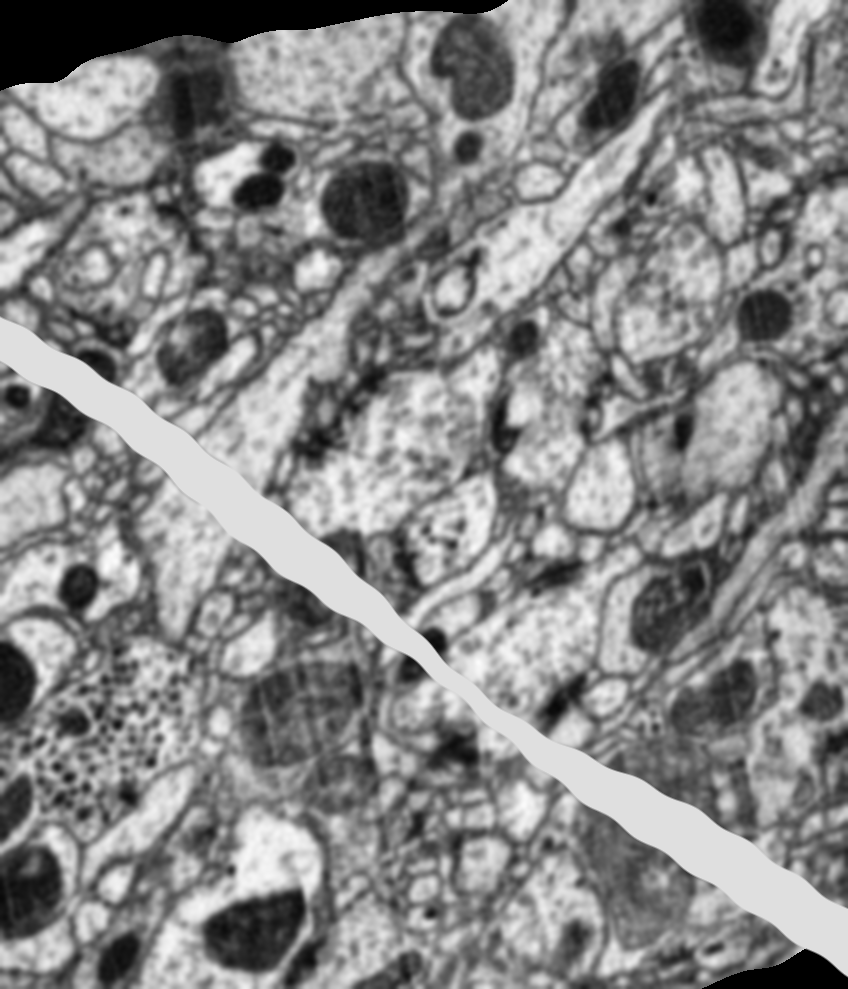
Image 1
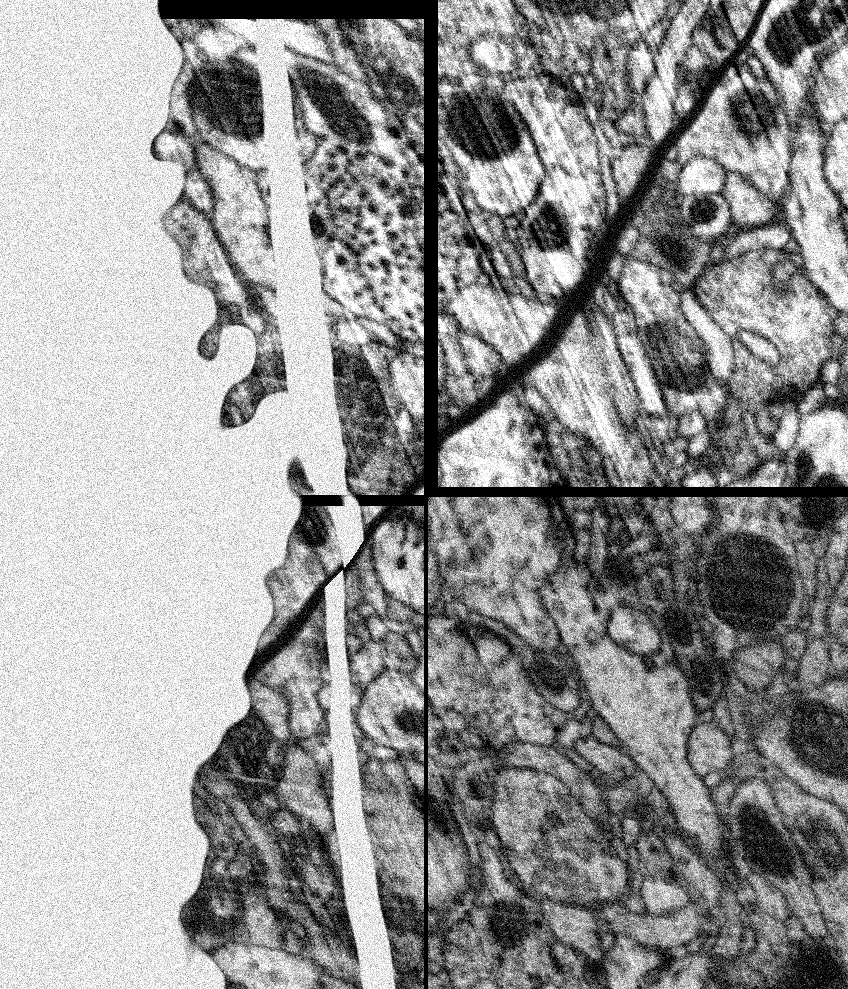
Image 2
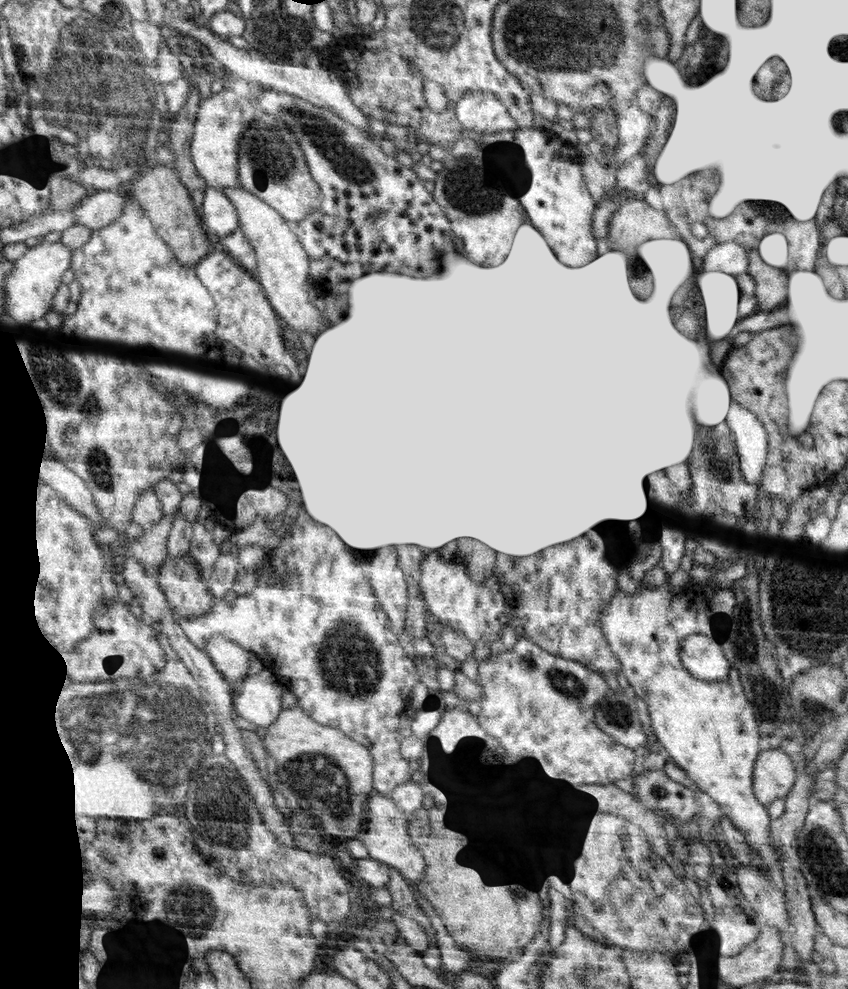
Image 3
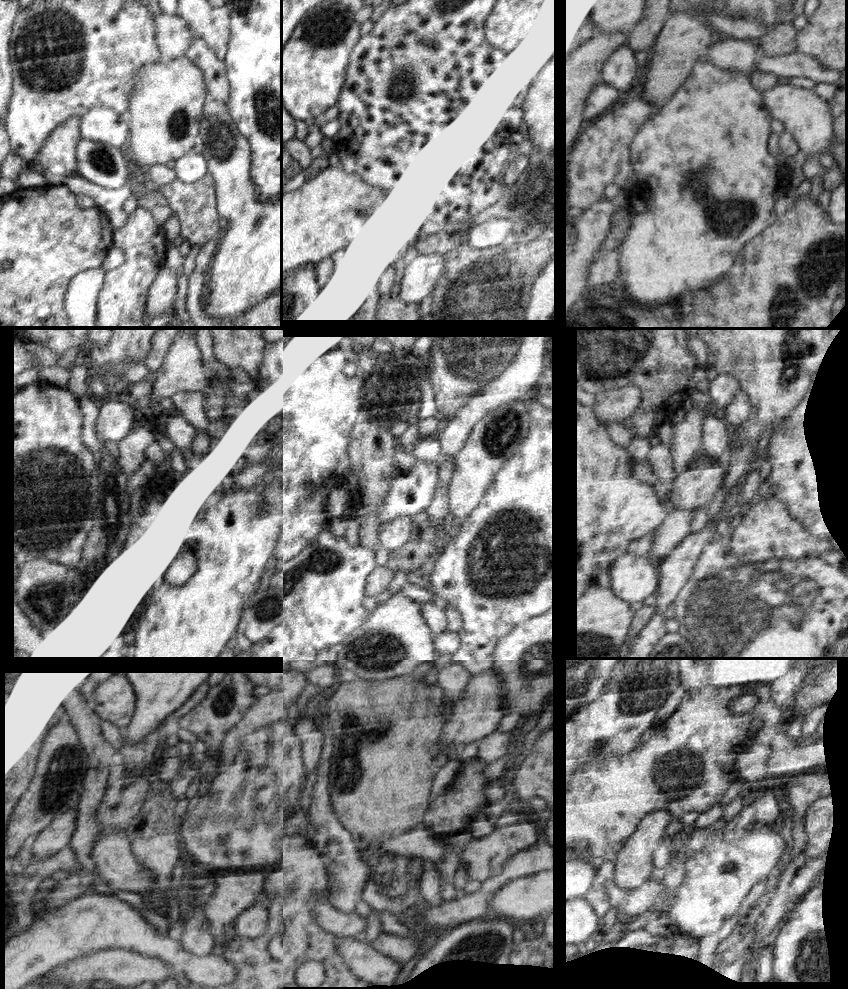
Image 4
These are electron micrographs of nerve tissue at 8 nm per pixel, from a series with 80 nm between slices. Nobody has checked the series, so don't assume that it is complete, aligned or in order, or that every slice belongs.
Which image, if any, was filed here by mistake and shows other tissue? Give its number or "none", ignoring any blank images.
none

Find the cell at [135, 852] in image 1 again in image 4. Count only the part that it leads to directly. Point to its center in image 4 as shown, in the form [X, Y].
[547, 108]

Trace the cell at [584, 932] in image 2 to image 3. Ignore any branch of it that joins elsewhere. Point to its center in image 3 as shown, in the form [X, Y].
[656, 975]

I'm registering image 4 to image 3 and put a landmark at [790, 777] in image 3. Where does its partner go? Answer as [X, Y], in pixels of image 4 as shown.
[96, 704]

